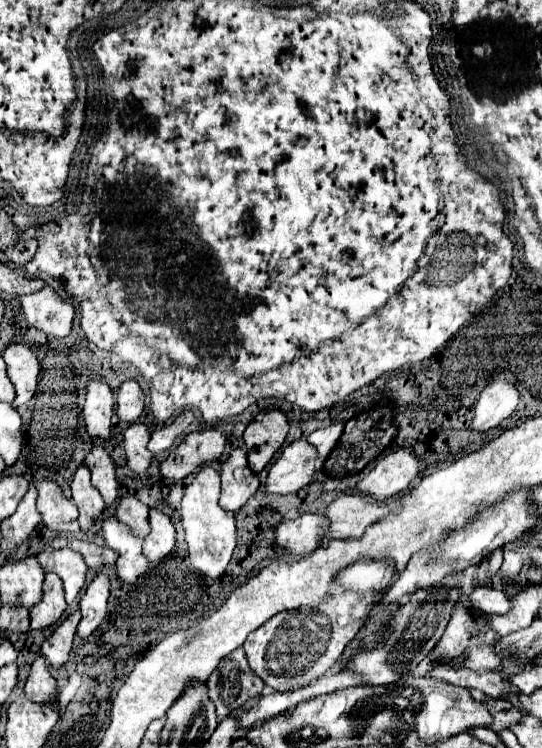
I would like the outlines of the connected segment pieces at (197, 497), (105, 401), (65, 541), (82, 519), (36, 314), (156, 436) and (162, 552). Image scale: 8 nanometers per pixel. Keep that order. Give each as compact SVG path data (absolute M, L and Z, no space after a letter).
M205 466L195 476L195 480L185 488L185 496L181 502L181 520L185 528L187 546L189 546L189 560L199 574L211 578L219 578L225 572L237 544L234 514L223 510L217 504L219 484L221 484L219 472L215 472L211 466Z
M89 382L87 400L83 408L85 428L89 436L97 436L101 440L111 438L111 410L113 410L113 392L103 382Z
M55 538L53 542L49 542L51 548L73 548L75 552L83 554L85 564L89 568L101 568L101 566L115 566L117 560L117 552L105 548L105 546L97 546L93 542L85 542L85 540L77 540L77 538Z
M81 466L75 472L75 478L71 482L71 498L79 508L79 526L83 532L87 532L105 512L105 502L101 494L89 482L87 466Z
M45 286L43 292L19 296L19 302L23 306L27 322L33 328L55 338L69 336L75 318L75 308L71 300L63 300L57 292Z
M177 422L167 424L167 426L163 426L163 428L157 428L157 430L153 432L153 436L151 436L149 450L151 450L153 454L167 450L167 448L175 442L175 438L177 438L179 434L181 434L181 426L179 426Z
M155 508L149 514L149 524L151 524L151 534L145 538L143 550L149 562L159 562L165 556L169 556L175 548L175 526L167 514Z

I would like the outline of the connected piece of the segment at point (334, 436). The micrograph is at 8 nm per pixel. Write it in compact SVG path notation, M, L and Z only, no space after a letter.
M333 424L329 428L321 428L321 430L315 430L313 434L309 434L309 442L317 448L319 452L319 458L325 460L329 456L329 452L333 450L333 446L337 444L339 436L343 434L343 424Z

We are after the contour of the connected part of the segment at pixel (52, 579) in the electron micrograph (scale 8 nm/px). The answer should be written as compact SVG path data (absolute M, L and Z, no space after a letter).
M57 574L45 576L43 590L43 602L39 602L35 610L31 610L31 628L49 628L63 616L67 608L67 602L63 598L63 582Z

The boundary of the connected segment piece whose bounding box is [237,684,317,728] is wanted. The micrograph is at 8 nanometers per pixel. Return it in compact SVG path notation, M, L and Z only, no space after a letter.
M311 684L311 686L303 688L303 690L295 690L295 692L269 692L267 696L263 694L247 710L237 714L239 716L237 718L237 726L239 728L247 728L247 726L253 726L257 722L269 720L275 714L281 714L281 712L293 708L295 704L301 704L303 700L309 700L313 696L317 696L315 684Z

